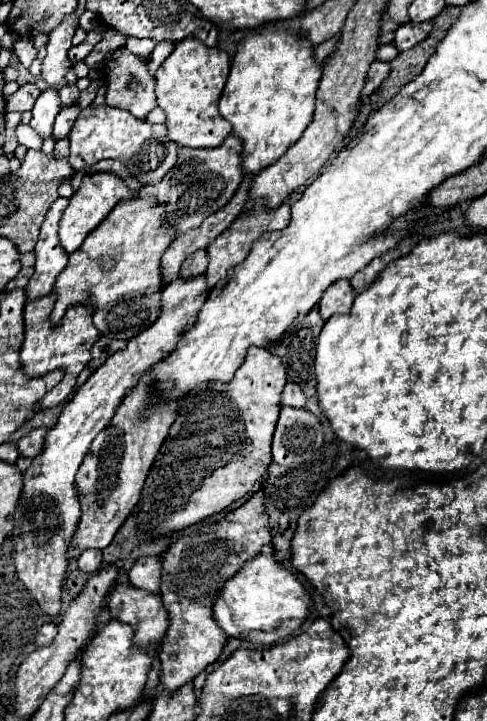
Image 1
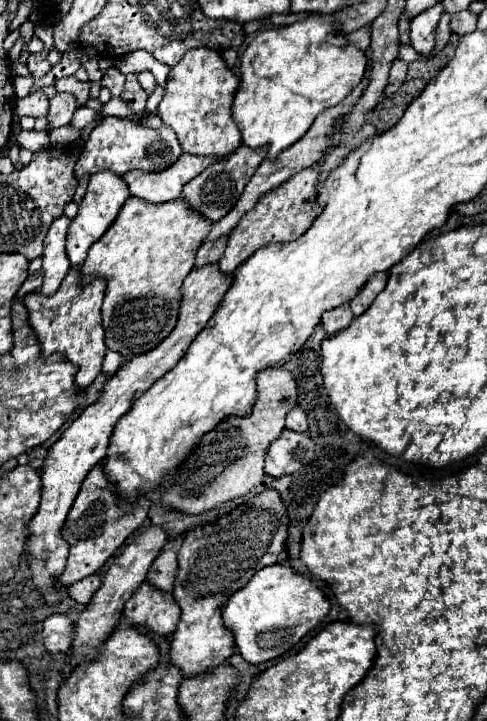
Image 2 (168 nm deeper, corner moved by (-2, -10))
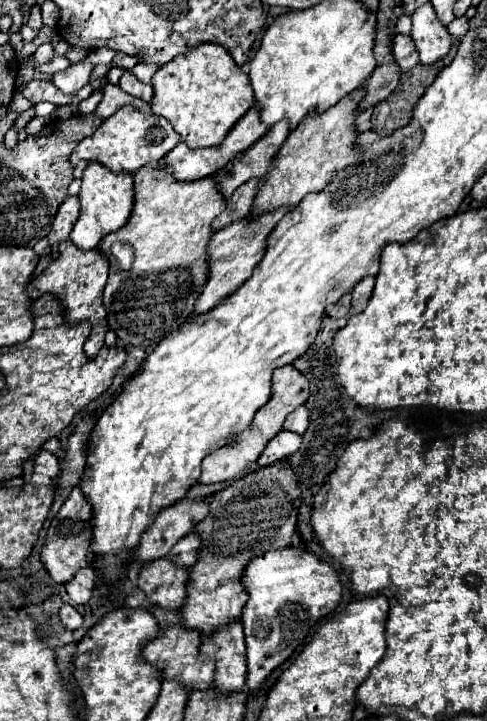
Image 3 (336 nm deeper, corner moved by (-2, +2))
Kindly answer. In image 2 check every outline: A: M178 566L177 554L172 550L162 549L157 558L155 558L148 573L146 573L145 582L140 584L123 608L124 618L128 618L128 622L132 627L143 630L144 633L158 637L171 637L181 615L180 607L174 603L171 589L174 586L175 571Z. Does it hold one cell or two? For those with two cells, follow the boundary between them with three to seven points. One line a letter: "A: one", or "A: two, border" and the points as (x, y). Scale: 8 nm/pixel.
A: two, border (144, 582), (149, 583), (162, 592), (170, 593)

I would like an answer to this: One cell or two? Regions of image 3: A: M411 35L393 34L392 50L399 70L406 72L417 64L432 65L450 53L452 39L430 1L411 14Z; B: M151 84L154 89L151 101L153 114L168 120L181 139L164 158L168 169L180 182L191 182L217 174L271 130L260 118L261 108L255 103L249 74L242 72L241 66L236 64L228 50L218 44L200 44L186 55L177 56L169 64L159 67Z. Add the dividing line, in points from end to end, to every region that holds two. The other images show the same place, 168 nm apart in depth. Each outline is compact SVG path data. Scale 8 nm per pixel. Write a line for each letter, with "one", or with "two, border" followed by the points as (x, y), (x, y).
A: two, border (411, 35), (410, 37), (414, 42), (420, 62)
B: two, border (256, 104), (241, 117), (216, 145), (193, 148), (181, 141)

